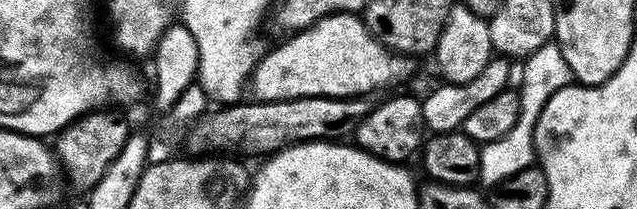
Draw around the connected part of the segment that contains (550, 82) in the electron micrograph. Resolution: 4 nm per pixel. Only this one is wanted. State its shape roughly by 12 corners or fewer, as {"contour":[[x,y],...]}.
{"contour":[[558,46],[527,55],[520,112],[479,151],[478,181],[498,184],[530,167],[535,125],[572,81]]}

